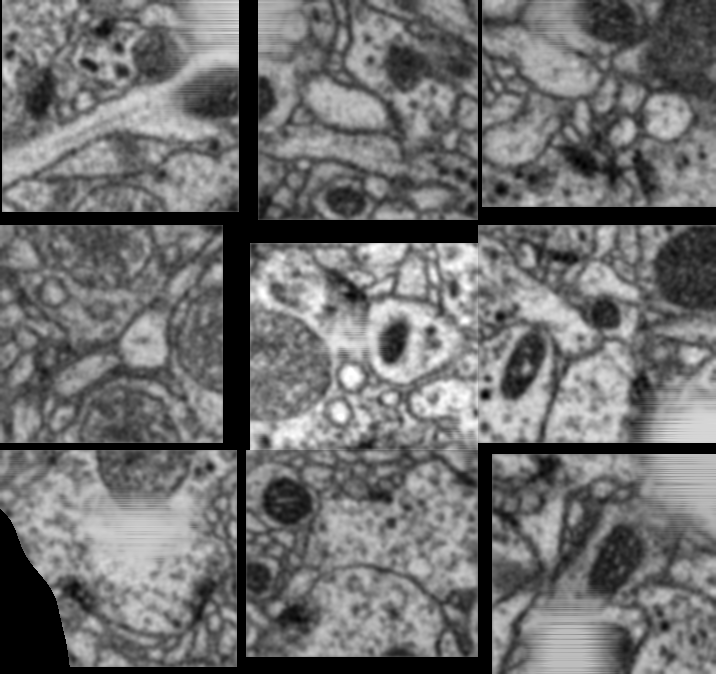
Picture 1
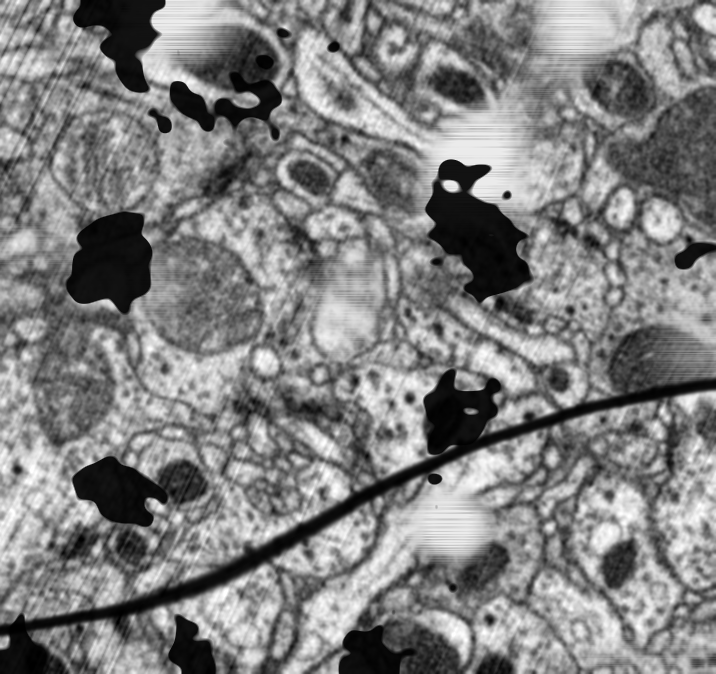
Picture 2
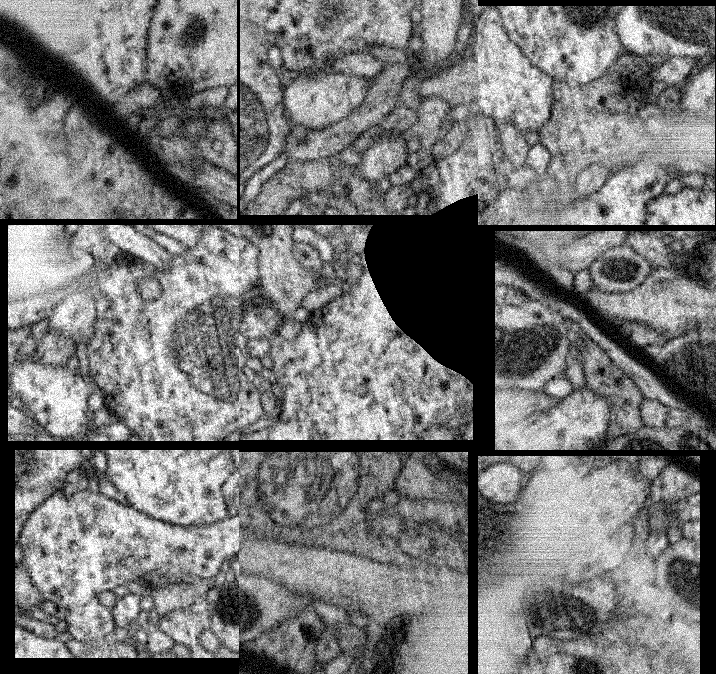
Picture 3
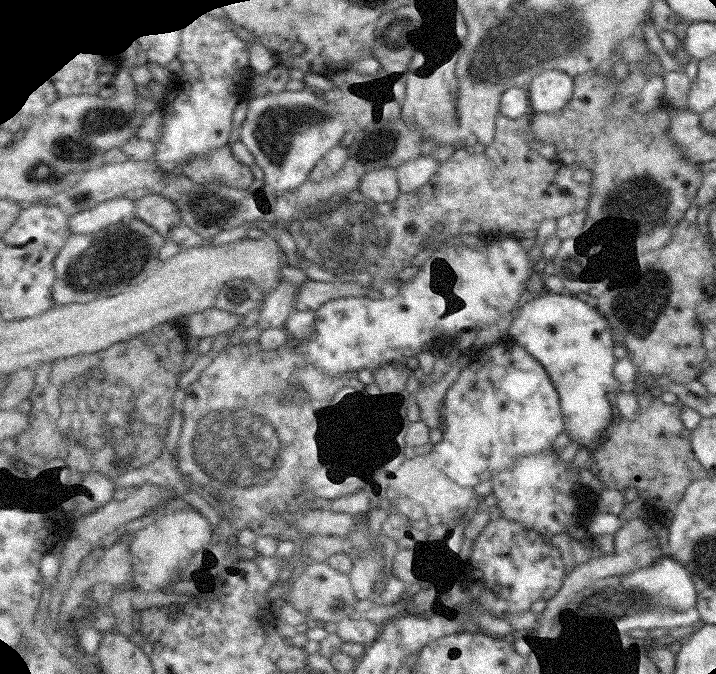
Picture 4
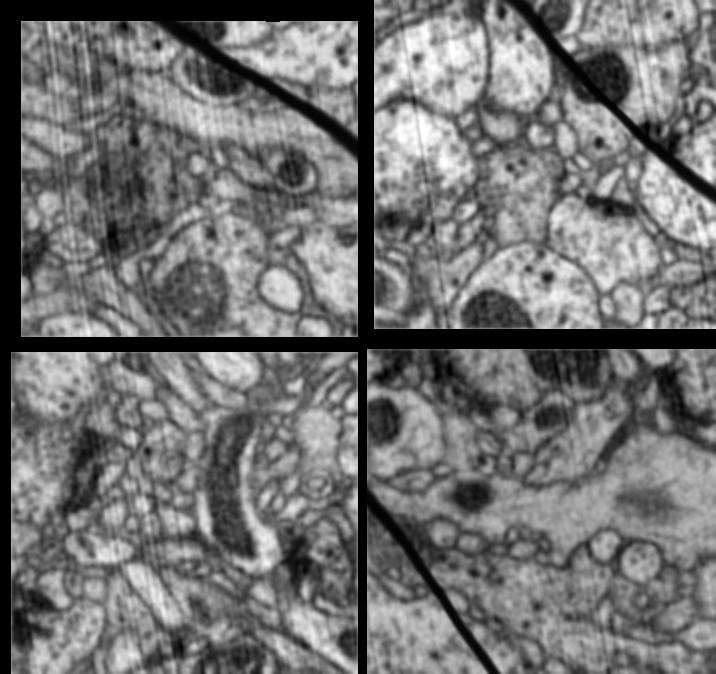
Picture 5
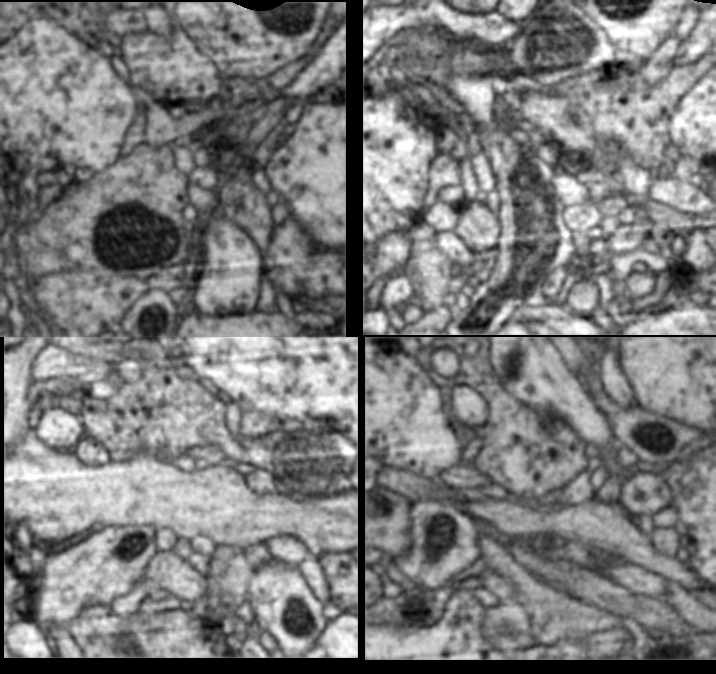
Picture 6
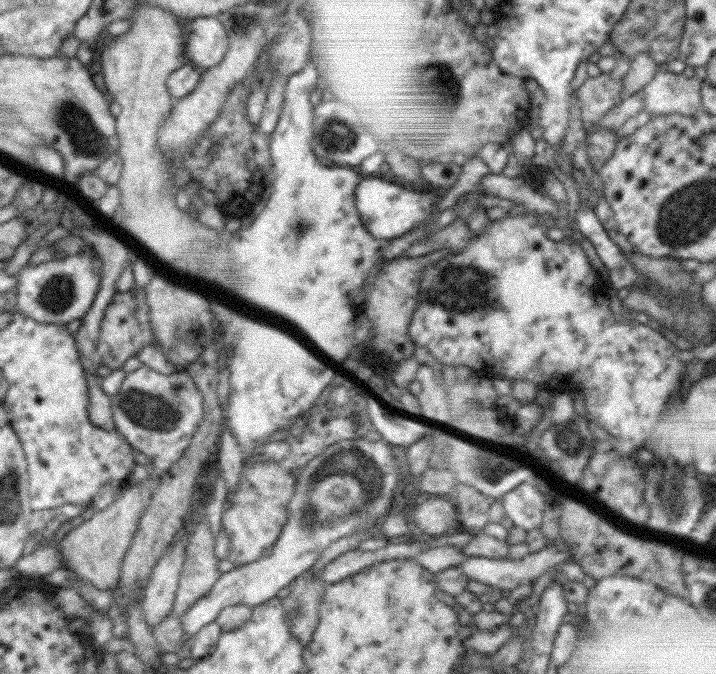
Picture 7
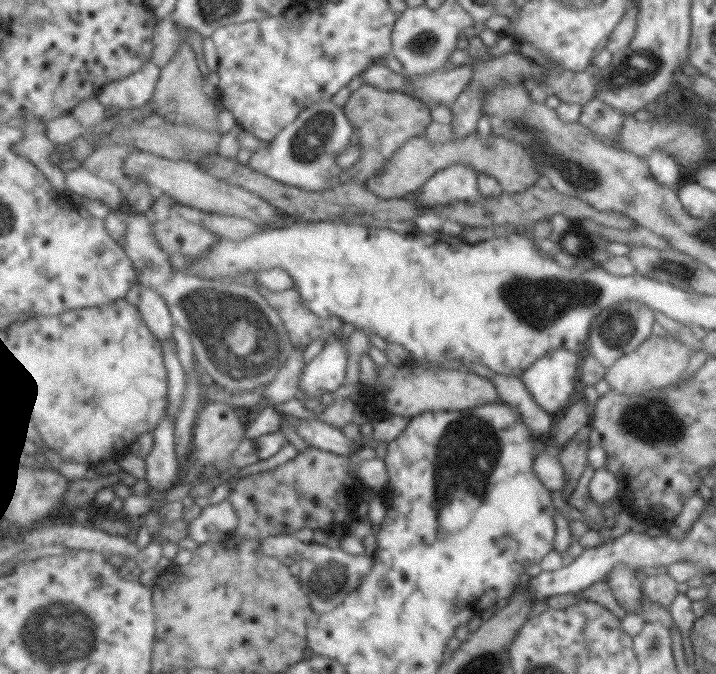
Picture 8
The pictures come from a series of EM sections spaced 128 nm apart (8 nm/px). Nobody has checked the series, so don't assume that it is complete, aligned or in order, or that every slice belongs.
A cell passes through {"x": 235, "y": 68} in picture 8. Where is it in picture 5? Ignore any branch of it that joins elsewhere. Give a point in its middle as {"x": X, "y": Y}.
{"x": 338, "y": 49}

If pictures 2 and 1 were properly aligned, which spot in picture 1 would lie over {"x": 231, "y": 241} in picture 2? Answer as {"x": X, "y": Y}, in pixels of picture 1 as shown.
{"x": 271, "y": 303}

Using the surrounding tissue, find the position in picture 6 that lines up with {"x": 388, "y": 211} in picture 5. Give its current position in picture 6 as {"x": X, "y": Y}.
{"x": 389, "y": 122}

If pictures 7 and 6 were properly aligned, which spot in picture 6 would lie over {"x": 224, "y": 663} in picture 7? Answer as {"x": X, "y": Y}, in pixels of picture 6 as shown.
{"x": 691, "y": 515}

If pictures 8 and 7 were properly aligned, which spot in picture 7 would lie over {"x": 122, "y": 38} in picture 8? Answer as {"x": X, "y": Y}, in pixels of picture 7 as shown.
{"x": 35, "y": 606}

